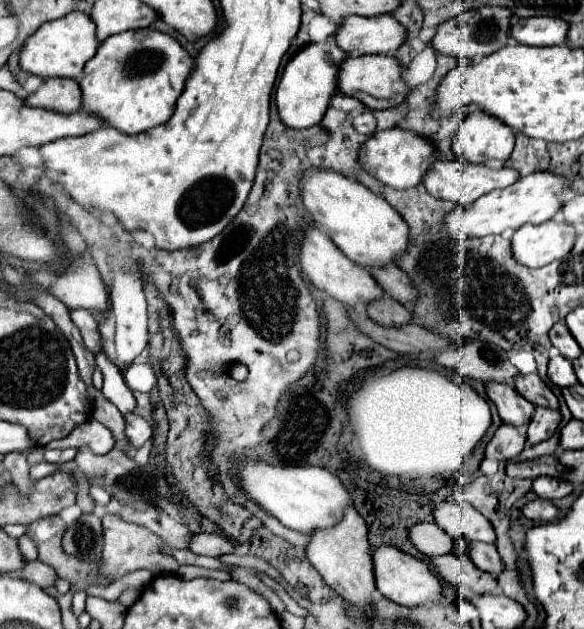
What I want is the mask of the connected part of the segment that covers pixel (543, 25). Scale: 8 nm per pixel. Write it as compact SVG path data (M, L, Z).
M528 17L510 25L508 35L532 47L566 45L566 21L558 21L556 17Z

